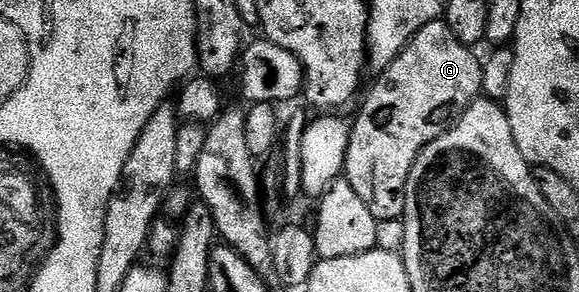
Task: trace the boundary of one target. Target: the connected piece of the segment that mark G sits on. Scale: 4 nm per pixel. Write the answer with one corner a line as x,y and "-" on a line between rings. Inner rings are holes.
443,20
429,22
423,27
414,38
407,44
407,48
398,56
397,59
390,64
386,70
380,71
376,75
377,83
368,90
364,95
363,101
360,103
361,111
357,114
357,119
352,119
351,129
349,132
349,147
347,148
347,160
345,161
345,172
343,175
344,181
351,184
351,188
355,188
355,192
359,192
360,198
363,199
363,204
367,204
367,208
371,208
371,216
375,216
378,222
386,222
387,220
395,220
401,218
405,213
405,185
411,176
411,168
415,164
415,160
423,152
423,148
430,146
433,141
439,136
443,136
449,130
450,126
460,118
461,113
477,101
481,94
481,67
482,59
476,58
474,51
470,47
465,46
459,40
459,36
455,36
455,32
451,32
451,28

